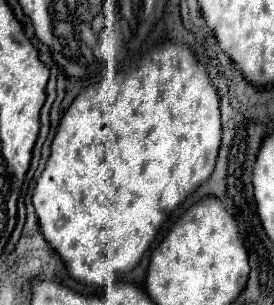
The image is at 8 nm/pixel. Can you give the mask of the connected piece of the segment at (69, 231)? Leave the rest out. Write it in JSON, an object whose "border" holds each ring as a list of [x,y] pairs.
{"border":[[[165,42],[163,50],[155,48],[153,52],[149,52],[141,62],[135,74],[127,74],[127,76],[115,76],[111,80],[103,80],[95,86],[85,88],[75,100],[73,104],[65,110],[61,124],[57,128],[57,136],[51,144],[51,156],[47,160],[45,170],[41,172],[37,186],[33,190],[33,206],[35,206],[35,214],[39,218],[39,226],[41,226],[41,234],[45,236],[45,240],[59,252],[61,260],[65,262],[69,274],[85,284],[97,284],[97,286],[111,286],[115,282],[117,272],[129,272],[133,270],[141,256],[145,254],[145,250],[151,246],[151,242],[155,240],[161,224],[167,220],[167,216],[191,194],[195,192],[195,188],[199,184],[203,184],[215,168],[215,160],[217,160],[217,152],[221,146],[221,116],[219,116],[219,96],[215,86],[211,84],[207,70],[197,62],[195,54],[189,50],[189,46],[185,44],[173,44],[173,42]]]}

